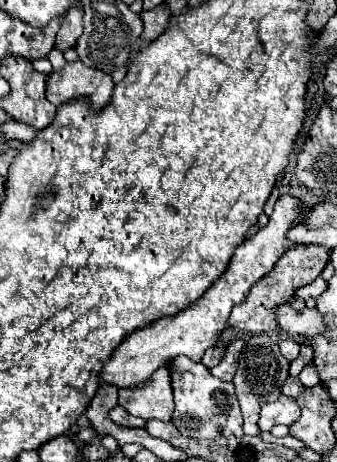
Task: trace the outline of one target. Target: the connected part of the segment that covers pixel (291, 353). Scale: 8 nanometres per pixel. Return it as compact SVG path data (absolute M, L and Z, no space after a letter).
M283 340L283 342L279 342L279 350L281 350L281 354L283 354L289 362L299 356L299 348L301 348L301 346L299 346L295 340Z

